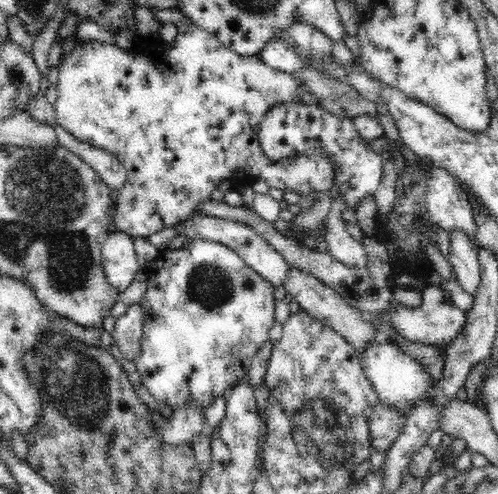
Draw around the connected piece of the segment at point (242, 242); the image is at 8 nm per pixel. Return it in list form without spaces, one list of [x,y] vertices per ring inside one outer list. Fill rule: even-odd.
[[[192,213],[185,221],[177,222],[176,224],[177,235],[184,236],[189,240],[196,238],[206,239],[210,242],[219,242],[224,246],[234,250],[241,258],[246,261],[246,265],[250,267],[255,273],[258,273],[262,279],[270,281],[270,285],[274,288],[284,286],[285,282],[289,280],[289,266],[288,262],[284,259],[275,249],[264,239],[258,235],[254,228],[240,222],[226,220],[224,218],[216,218],[210,215],[202,215],[200,213]]]

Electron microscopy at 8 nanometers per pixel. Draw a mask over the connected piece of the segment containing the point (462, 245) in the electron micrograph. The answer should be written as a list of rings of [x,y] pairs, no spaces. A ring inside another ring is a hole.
[[[450,231],[450,258],[457,281],[470,294],[474,294],[481,281],[479,255],[475,244],[462,231]]]

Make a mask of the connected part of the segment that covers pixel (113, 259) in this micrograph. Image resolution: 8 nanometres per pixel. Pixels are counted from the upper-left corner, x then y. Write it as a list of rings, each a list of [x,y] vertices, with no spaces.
[[[120,229],[109,231],[102,243],[101,259],[108,284],[124,292],[139,268],[134,238]]]

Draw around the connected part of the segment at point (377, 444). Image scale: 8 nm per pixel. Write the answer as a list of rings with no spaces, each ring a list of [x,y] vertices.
[[[376,403],[369,418],[371,449],[376,452],[387,452],[400,436],[407,418],[408,416],[399,416],[393,406]]]

